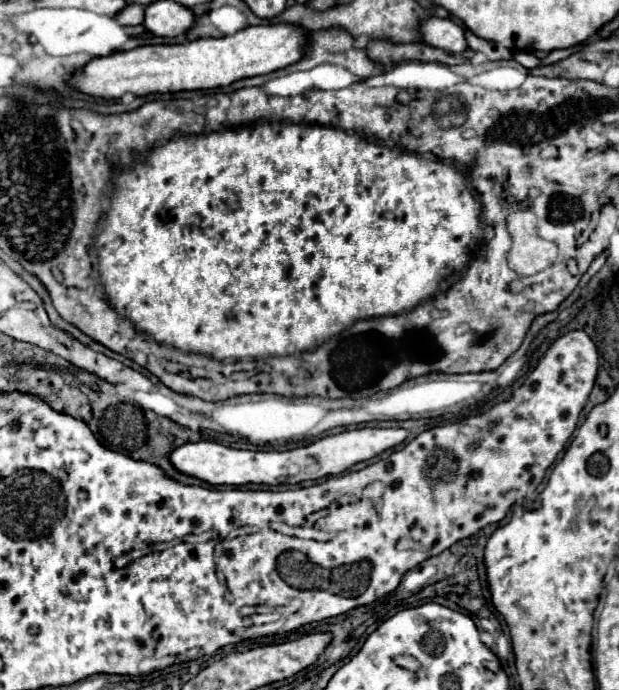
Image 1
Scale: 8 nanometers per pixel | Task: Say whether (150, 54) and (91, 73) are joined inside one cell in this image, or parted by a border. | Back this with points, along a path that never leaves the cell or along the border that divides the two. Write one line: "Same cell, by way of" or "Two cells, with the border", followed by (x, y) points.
Same cell, by way of (120, 60)

